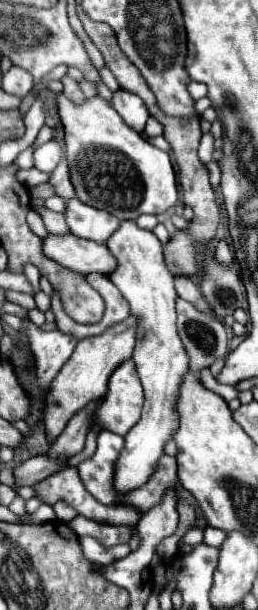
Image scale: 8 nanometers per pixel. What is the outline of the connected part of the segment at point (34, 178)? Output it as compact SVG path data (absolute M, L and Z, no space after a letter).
M28 169L28 171L20 171L18 179L22 179L26 183L26 187L36 187L40 183L48 183L50 173L42 173L38 169Z

